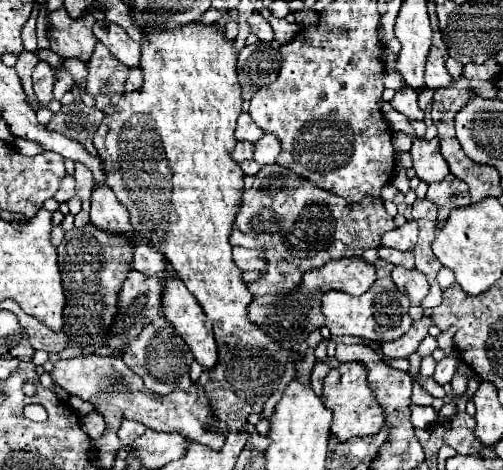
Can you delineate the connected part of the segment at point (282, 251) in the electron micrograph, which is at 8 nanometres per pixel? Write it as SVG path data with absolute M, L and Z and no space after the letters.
M265 165L257 175L245 177L243 185L243 199L241 209L235 219L233 233L229 237L231 245L239 247L263 247L269 267L265 269L263 277L249 283L249 291L255 297L263 295L287 295L299 291L303 273L315 267L323 267L327 261L341 259L341 257L359 257L365 249L379 247L383 233L395 229L393 217L387 215L383 207L383 199L367 201L367 205L351 205L343 197L335 197L335 193L327 193L327 189L319 189L311 185L305 177L295 177L289 169L281 165Z

